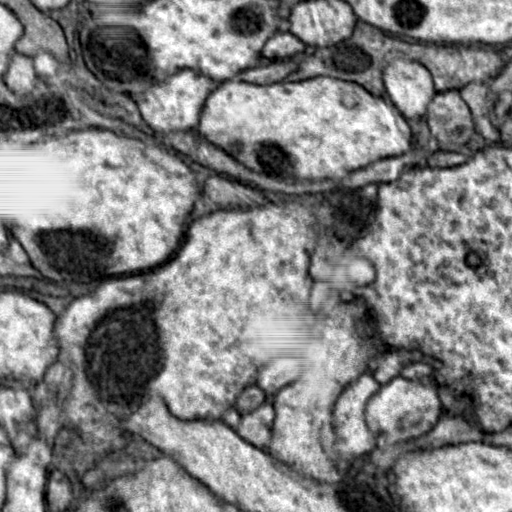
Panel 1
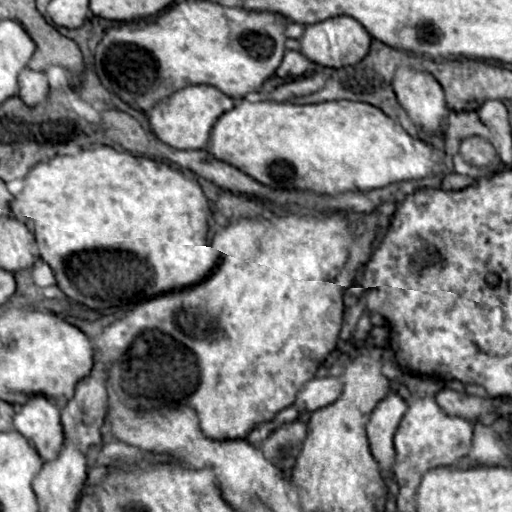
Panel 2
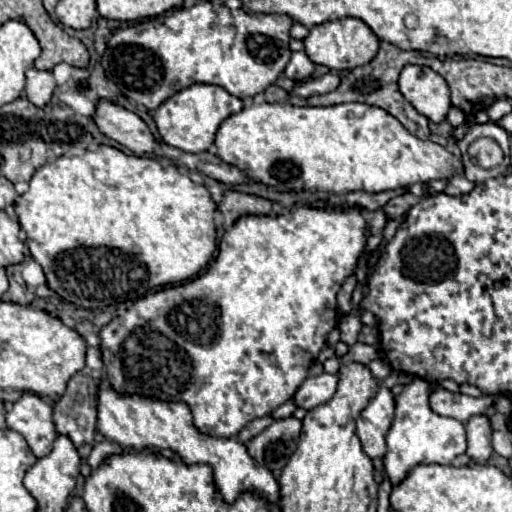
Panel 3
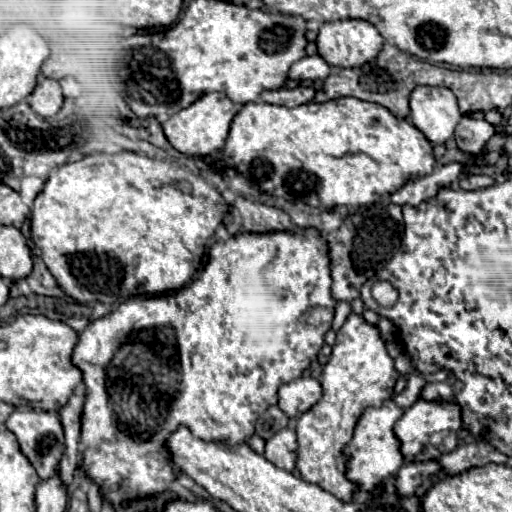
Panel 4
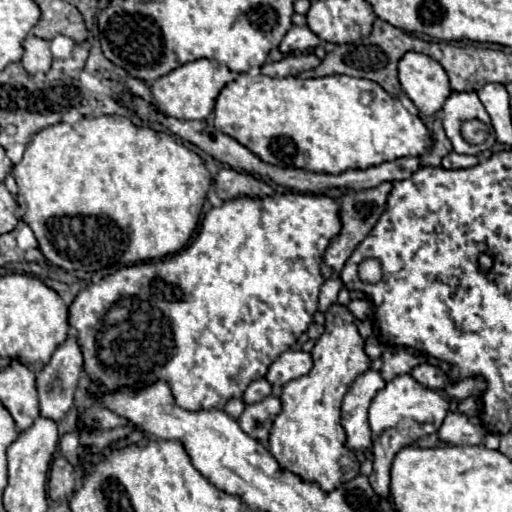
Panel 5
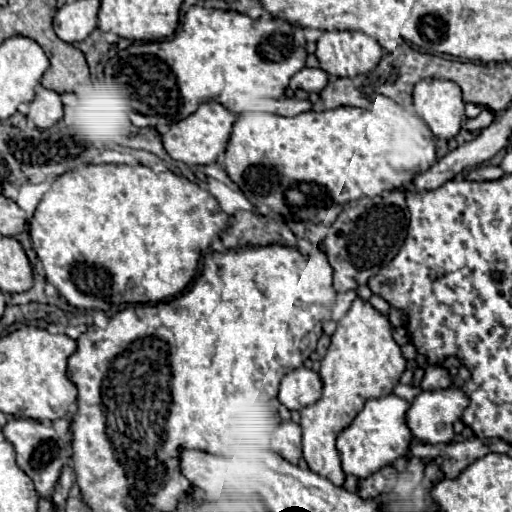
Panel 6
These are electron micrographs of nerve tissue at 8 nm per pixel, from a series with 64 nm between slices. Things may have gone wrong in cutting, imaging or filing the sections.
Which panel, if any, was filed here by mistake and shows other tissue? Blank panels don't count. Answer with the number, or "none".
none

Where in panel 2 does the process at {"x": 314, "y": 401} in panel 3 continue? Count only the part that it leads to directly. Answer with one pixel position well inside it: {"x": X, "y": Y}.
{"x": 319, "y": 392}

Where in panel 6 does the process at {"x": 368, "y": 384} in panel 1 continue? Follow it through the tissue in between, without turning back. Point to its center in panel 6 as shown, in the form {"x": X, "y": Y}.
{"x": 378, "y": 437}

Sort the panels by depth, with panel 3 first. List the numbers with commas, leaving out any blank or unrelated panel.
3, 2, 5, 1, 4, 6

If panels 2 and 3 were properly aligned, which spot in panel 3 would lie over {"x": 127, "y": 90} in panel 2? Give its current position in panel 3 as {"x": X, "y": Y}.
{"x": 135, "y": 91}

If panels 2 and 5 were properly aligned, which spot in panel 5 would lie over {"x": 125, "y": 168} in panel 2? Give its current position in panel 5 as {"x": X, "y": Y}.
{"x": 124, "y": 137}

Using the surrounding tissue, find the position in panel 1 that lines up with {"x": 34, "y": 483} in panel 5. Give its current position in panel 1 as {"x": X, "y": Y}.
{"x": 33, "y": 497}

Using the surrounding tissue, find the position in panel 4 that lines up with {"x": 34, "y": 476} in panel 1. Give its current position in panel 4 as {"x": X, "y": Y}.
{"x": 57, "y": 497}

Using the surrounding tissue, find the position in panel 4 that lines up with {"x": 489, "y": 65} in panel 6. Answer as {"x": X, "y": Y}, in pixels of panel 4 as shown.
{"x": 486, "y": 74}

